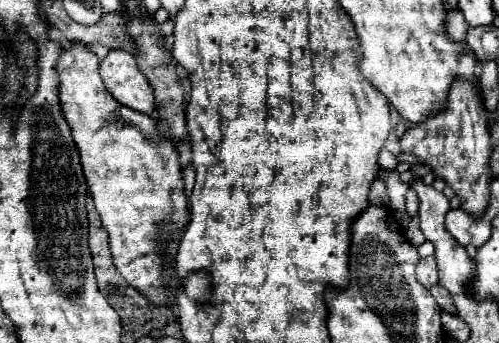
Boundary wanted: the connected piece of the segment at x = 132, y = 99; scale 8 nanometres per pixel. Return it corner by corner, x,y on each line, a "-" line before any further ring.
113,49
99,67
105,89
115,101
139,113
151,115
155,111
155,97
149,81
139,71
137,61
123,49

